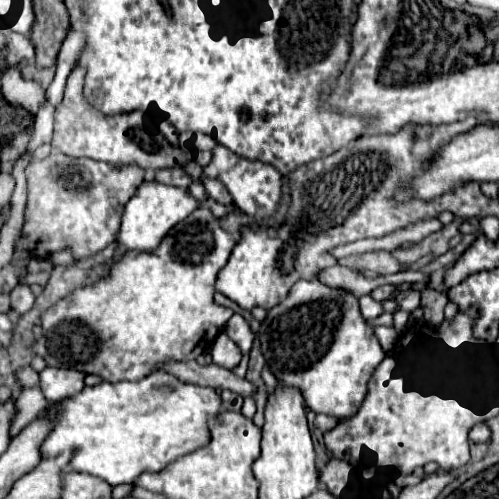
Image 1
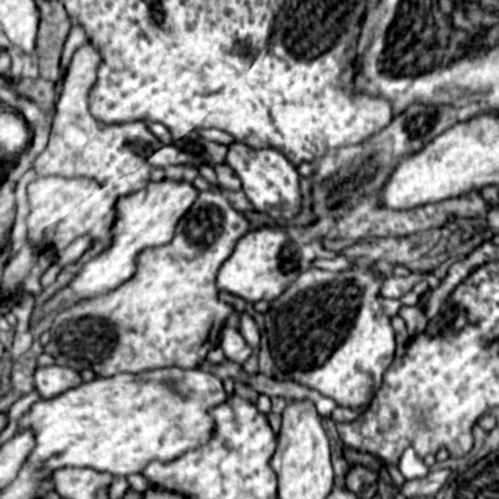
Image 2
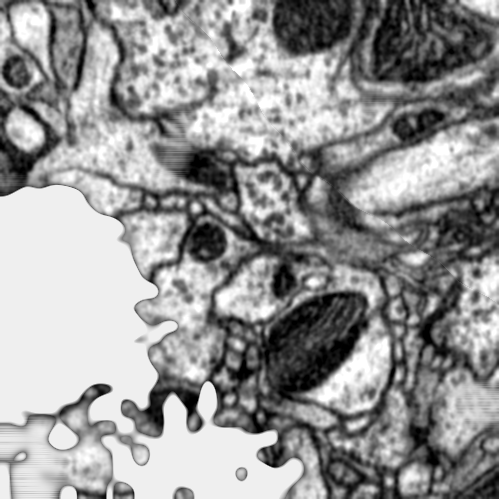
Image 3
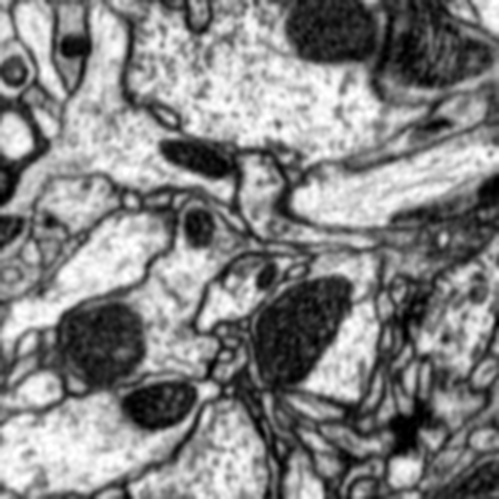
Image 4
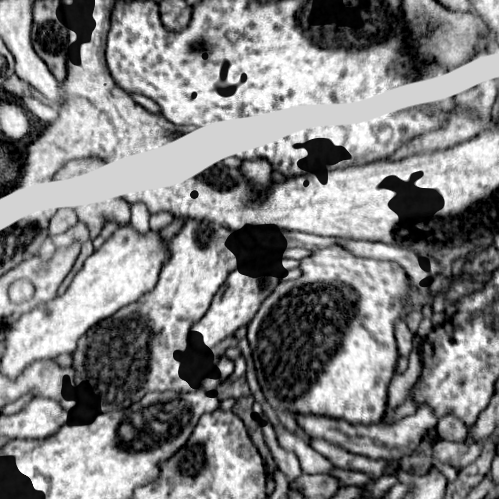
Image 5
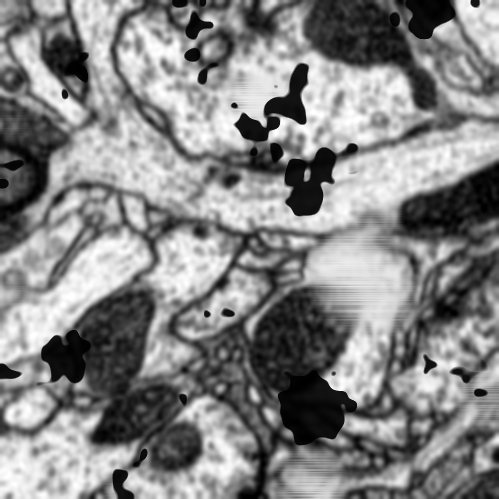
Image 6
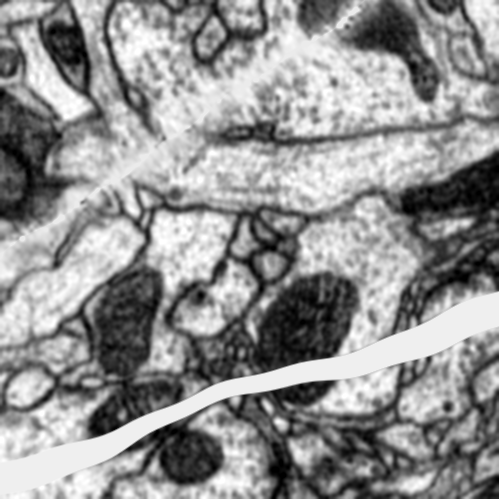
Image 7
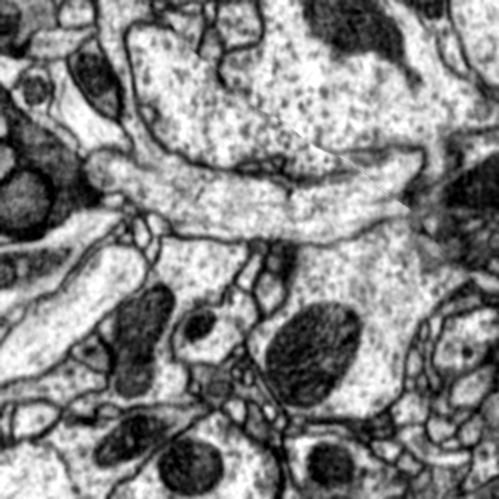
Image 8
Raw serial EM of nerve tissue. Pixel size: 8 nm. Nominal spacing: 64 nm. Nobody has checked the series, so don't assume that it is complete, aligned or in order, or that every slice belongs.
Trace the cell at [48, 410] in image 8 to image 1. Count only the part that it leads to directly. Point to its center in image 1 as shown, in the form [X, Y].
[57, 384]

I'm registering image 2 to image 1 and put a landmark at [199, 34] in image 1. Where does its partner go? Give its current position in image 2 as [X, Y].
[192, 49]

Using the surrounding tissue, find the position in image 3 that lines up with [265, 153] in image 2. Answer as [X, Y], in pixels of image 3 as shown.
[263, 169]

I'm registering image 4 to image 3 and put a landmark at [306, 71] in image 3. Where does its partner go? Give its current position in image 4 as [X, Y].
[313, 83]

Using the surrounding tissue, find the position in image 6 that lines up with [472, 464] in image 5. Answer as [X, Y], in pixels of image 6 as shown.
[456, 449]

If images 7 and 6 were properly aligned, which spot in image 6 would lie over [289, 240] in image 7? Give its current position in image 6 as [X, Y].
[288, 258]

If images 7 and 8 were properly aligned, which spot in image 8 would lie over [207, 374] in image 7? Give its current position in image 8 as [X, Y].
[214, 394]

